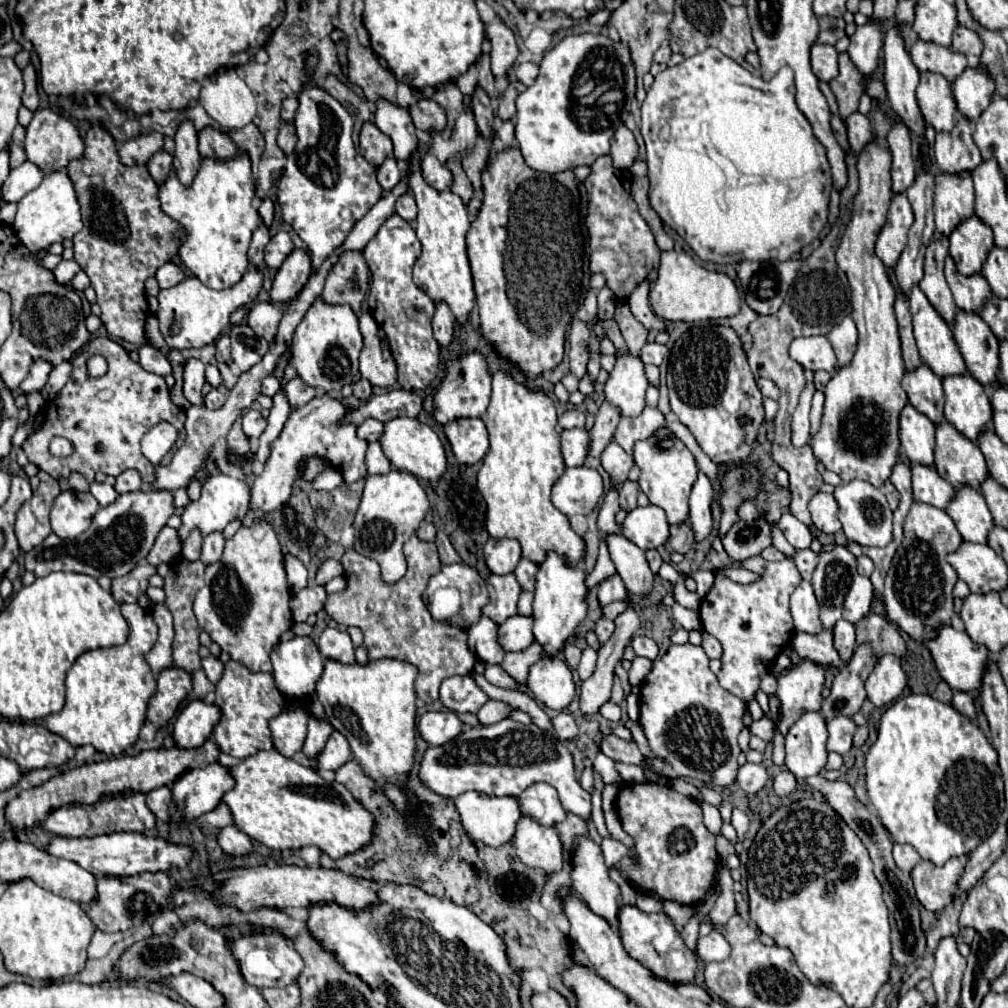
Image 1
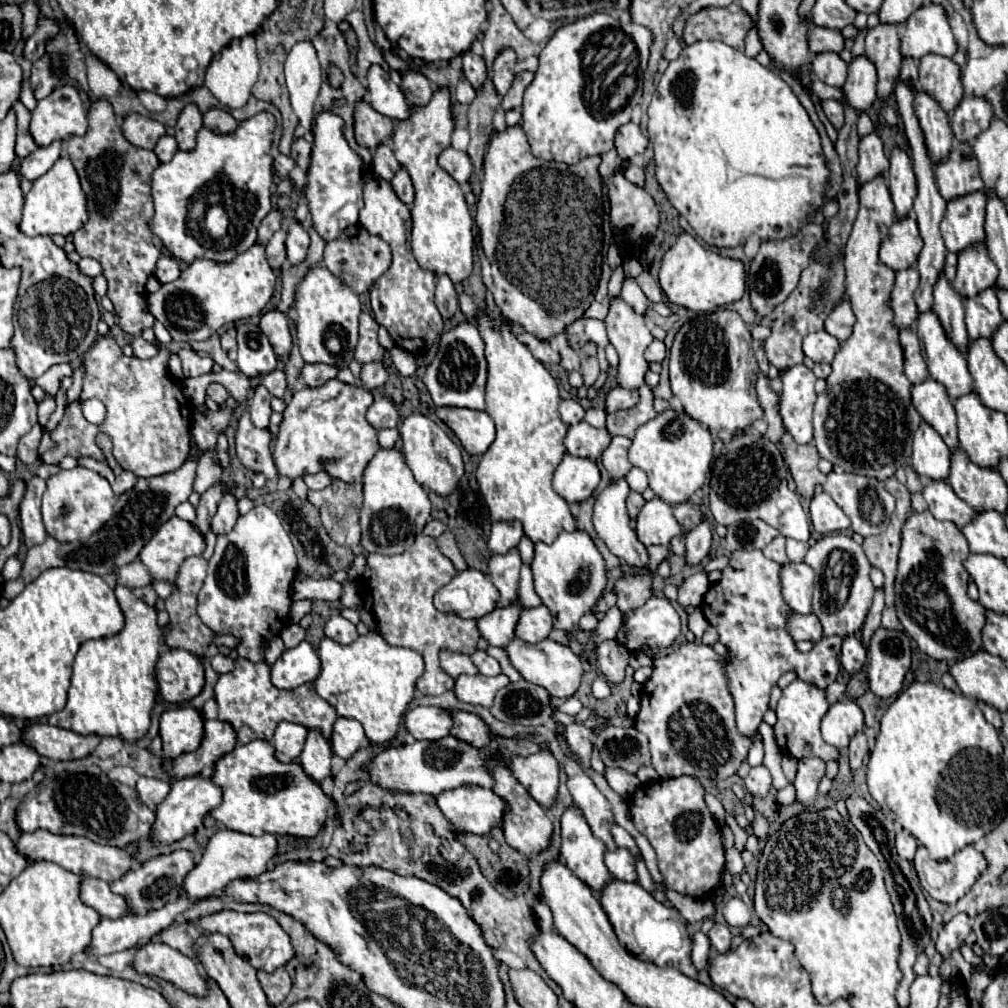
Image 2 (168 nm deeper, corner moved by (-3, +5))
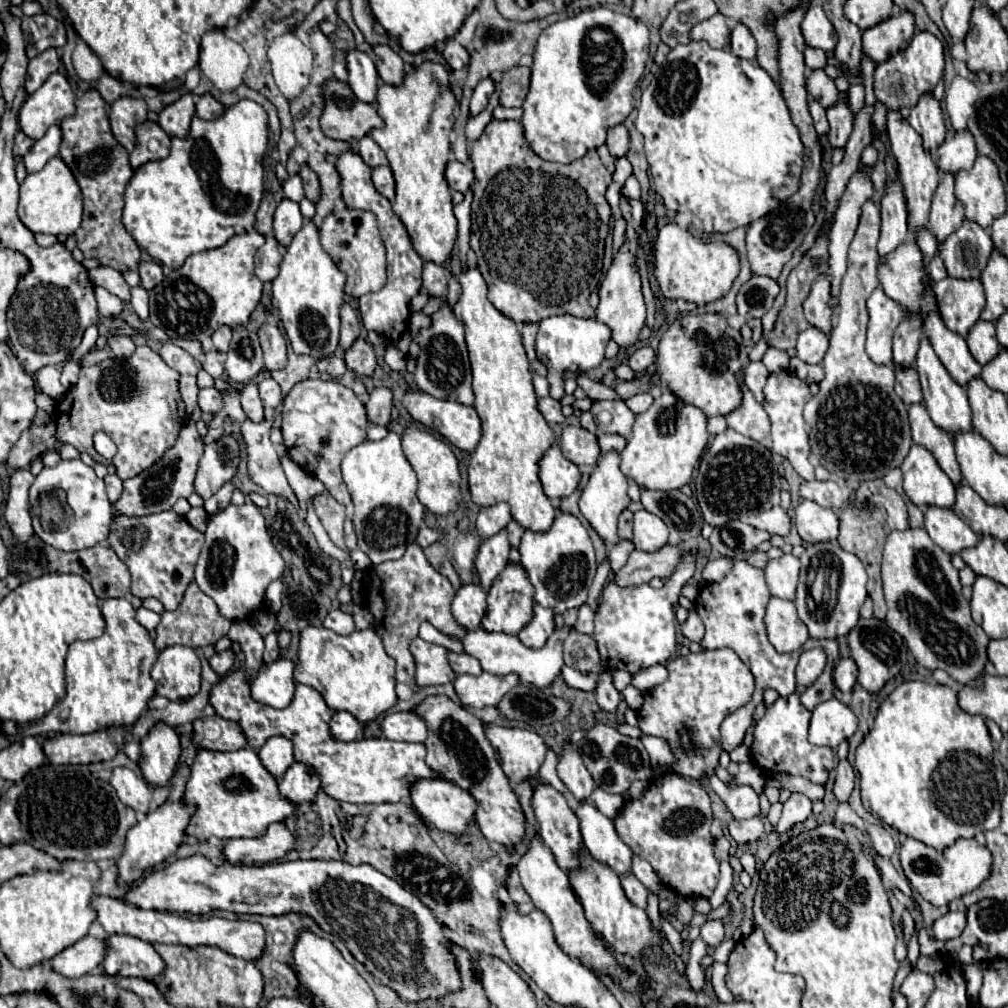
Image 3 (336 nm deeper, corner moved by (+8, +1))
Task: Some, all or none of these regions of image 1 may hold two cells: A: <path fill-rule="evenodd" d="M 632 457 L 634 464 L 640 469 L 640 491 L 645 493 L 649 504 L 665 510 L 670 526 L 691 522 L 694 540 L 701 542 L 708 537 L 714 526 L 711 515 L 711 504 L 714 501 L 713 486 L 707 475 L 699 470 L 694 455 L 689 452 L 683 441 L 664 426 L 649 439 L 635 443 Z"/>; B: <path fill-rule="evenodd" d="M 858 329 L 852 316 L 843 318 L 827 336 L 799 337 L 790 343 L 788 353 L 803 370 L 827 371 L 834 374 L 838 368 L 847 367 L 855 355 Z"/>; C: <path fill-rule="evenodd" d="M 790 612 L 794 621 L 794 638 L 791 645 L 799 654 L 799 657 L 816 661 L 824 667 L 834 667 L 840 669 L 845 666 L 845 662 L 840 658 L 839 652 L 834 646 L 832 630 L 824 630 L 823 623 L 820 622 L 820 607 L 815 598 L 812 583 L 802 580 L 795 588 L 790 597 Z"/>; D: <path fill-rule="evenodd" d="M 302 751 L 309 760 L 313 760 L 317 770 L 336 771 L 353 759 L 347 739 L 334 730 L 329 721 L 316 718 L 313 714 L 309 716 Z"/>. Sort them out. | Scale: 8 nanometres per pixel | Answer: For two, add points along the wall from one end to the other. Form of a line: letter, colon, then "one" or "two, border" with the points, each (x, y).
A: two, border (699, 470), (689, 491), (687, 501), (688, 521)
B: two, border (826, 336), (836, 357), (836, 365), (838, 367)
C: two, border (823, 630), (816, 634), (802, 631), (795, 633)
D: two, border (334, 730), (324, 745), (313, 760)

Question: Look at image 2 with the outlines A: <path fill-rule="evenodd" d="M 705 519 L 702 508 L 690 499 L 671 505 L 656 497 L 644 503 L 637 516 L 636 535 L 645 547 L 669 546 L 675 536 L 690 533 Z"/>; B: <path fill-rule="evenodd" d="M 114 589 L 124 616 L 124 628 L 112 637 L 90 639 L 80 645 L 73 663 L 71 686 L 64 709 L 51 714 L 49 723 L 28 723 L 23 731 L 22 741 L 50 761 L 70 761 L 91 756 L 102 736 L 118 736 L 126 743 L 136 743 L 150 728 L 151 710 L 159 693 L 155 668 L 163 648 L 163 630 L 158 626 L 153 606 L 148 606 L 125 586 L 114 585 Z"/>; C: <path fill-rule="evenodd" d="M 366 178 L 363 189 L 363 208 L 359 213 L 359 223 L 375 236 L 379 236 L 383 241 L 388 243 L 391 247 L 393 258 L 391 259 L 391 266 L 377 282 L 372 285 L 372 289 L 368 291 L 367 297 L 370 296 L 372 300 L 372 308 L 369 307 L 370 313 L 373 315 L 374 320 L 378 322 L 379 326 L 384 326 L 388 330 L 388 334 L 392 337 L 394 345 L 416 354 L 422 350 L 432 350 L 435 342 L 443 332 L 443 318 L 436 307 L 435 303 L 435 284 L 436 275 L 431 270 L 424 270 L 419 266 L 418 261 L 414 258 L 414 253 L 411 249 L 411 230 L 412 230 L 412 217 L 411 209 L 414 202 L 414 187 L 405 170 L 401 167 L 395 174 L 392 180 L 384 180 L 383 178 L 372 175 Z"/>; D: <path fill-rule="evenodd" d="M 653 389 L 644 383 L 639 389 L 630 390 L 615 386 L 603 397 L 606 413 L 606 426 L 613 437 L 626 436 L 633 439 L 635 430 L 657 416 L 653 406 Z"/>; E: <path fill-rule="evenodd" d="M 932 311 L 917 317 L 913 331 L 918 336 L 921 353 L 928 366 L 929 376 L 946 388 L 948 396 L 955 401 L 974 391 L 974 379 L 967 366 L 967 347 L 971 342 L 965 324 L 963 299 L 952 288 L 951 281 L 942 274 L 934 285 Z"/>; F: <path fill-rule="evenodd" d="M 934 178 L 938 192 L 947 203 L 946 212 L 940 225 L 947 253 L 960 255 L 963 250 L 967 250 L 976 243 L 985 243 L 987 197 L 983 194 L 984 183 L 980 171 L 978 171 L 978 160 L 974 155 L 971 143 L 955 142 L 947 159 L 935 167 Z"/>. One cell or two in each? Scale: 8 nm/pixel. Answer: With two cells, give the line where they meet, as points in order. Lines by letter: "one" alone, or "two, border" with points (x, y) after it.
A: two, border (673, 505), (673, 516), (683, 533)
B: two, border (48, 723), (71, 729), (78, 733), (96, 733), (101, 736)
C: two, border (389, 181), (393, 191), (409, 207)
D: two, border (639, 389), (639, 398), (633, 406), (607, 412)
E: two, border (932, 310), (947, 338), (965, 356)
F: two, border (982, 191), (974, 191), (946, 202)

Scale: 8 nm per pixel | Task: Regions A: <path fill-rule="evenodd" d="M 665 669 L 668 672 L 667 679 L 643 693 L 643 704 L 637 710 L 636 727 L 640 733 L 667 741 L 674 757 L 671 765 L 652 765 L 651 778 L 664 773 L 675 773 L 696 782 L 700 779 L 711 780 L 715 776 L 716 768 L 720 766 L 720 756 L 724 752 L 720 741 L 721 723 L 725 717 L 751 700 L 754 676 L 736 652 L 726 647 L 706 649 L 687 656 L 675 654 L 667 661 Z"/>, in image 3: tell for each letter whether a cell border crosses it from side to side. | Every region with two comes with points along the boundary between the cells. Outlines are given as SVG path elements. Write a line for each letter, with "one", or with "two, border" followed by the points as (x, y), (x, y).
A: one

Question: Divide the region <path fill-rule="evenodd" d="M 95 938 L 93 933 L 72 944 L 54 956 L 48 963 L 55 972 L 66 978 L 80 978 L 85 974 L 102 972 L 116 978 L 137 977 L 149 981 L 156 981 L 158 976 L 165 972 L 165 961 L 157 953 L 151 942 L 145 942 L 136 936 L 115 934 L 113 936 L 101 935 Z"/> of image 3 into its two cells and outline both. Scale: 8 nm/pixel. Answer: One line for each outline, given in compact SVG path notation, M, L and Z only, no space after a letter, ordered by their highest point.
M93 933L72 944L54 956L48 963L55 972L66 978L80 978L85 974L98 973L101 963L107 956L109 945L105 935L95 938Z
M120 934L106 939L109 950L99 972L116 978L137 977L149 981L156 981L165 972L165 961L151 942Z

